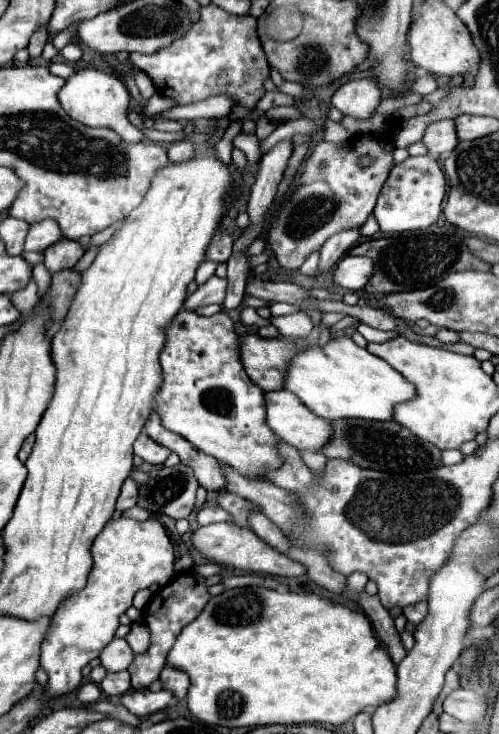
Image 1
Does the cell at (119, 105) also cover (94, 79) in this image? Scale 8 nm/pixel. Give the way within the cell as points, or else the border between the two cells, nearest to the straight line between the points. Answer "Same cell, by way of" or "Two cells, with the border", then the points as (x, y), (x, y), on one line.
Same cell, by way of (102, 94)

